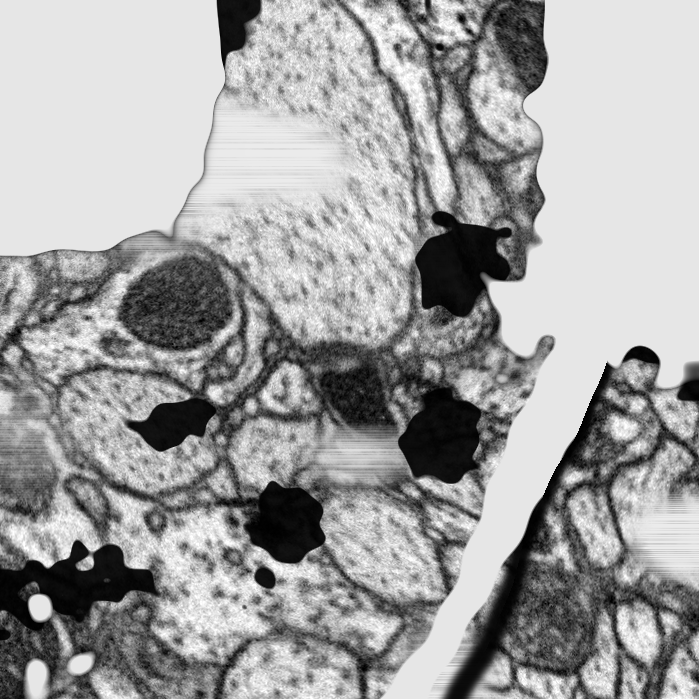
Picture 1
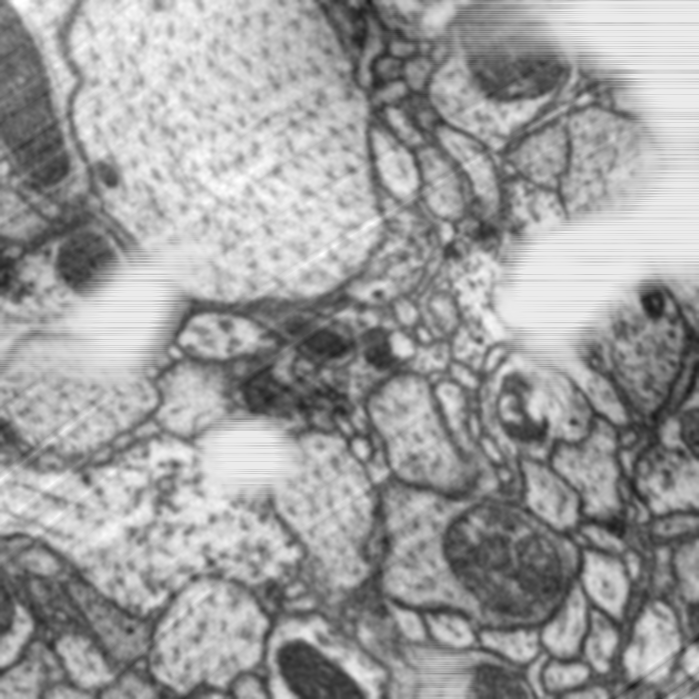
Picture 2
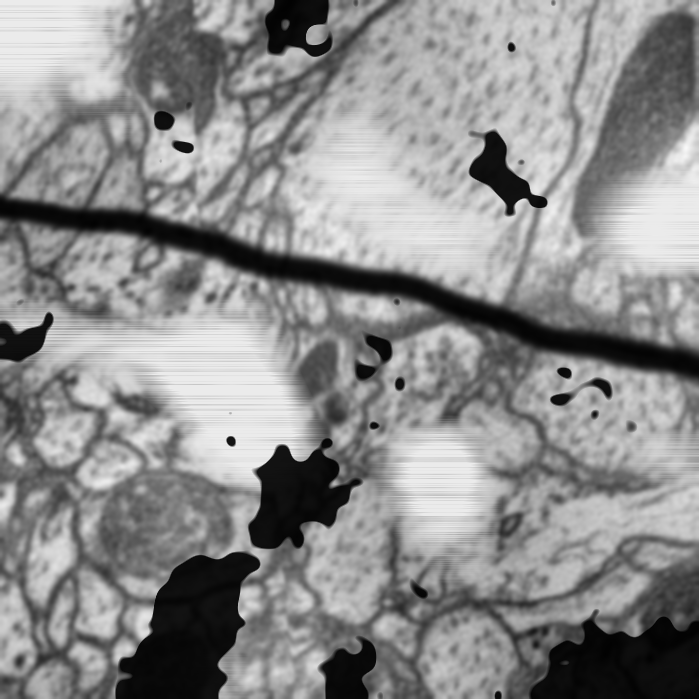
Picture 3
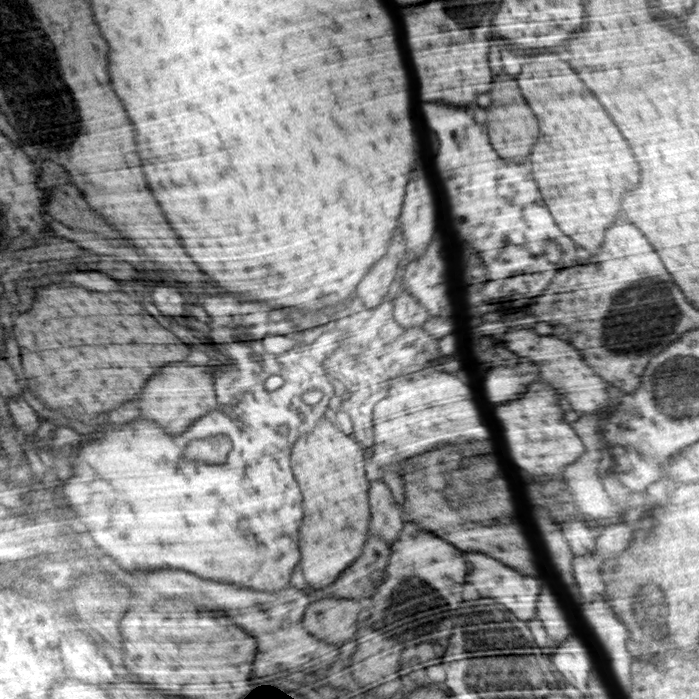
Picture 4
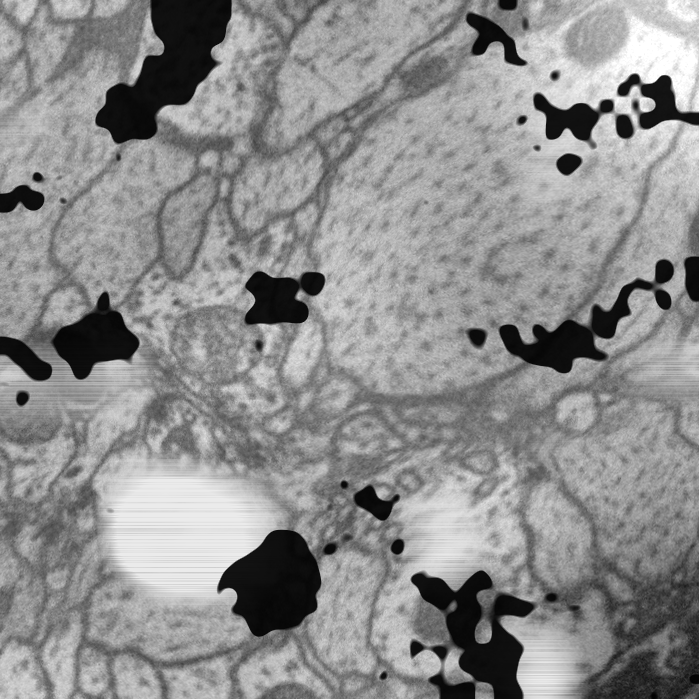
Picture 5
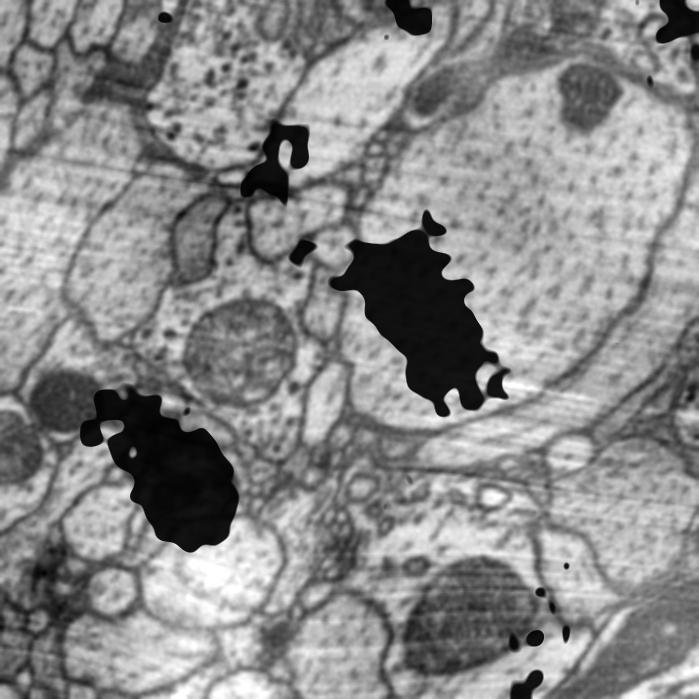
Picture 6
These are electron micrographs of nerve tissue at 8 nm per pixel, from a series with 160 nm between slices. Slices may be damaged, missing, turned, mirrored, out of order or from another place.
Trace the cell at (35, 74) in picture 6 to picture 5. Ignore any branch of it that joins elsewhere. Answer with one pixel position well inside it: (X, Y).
(2, 43)

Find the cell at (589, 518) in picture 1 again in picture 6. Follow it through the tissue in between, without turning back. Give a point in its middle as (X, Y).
(112, 590)

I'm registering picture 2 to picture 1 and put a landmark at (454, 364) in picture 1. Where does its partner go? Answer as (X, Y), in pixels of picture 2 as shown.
(416, 286)

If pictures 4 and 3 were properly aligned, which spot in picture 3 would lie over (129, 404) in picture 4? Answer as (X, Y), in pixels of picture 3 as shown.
(571, 471)

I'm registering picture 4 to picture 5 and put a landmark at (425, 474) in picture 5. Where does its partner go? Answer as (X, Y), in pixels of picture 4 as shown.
(292, 386)

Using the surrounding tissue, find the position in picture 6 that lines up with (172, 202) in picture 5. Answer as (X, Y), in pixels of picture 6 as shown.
(192, 207)

